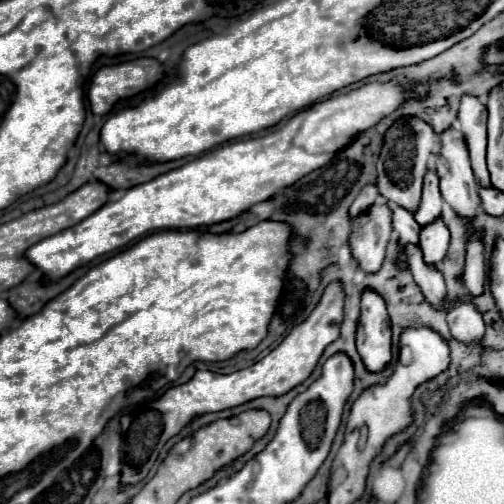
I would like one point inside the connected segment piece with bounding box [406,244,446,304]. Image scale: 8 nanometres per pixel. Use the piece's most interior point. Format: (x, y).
(429, 279)

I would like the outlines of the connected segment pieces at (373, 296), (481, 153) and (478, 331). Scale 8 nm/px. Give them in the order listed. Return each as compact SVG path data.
M370 288L362 292L356 346L370 372L386 368L386 364L392 360L390 318L386 312L386 304L382 296Z
M464 94L460 100L460 110L458 110L458 124L462 132L466 132L466 142L470 148L470 162L474 168L474 176L478 184L490 184L490 174L486 168L486 120L488 120L488 110L486 110L486 100Z
M458 300L452 308L448 308L446 322L450 326L450 334L454 340L472 344L482 338L484 320L482 314L476 310L474 302L470 300Z

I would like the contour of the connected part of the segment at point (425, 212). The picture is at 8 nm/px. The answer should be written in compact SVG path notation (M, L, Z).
M428 170L424 176L424 186L422 186L422 198L420 198L420 206L414 214L414 218L418 220L420 226L430 224L434 218L438 218L442 214L442 194L438 188L440 180L438 174L434 170Z

